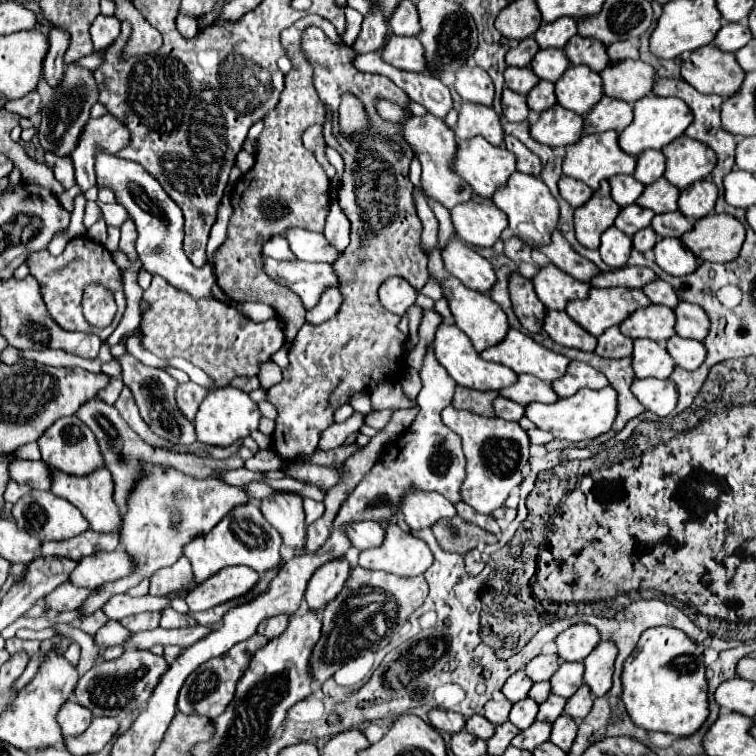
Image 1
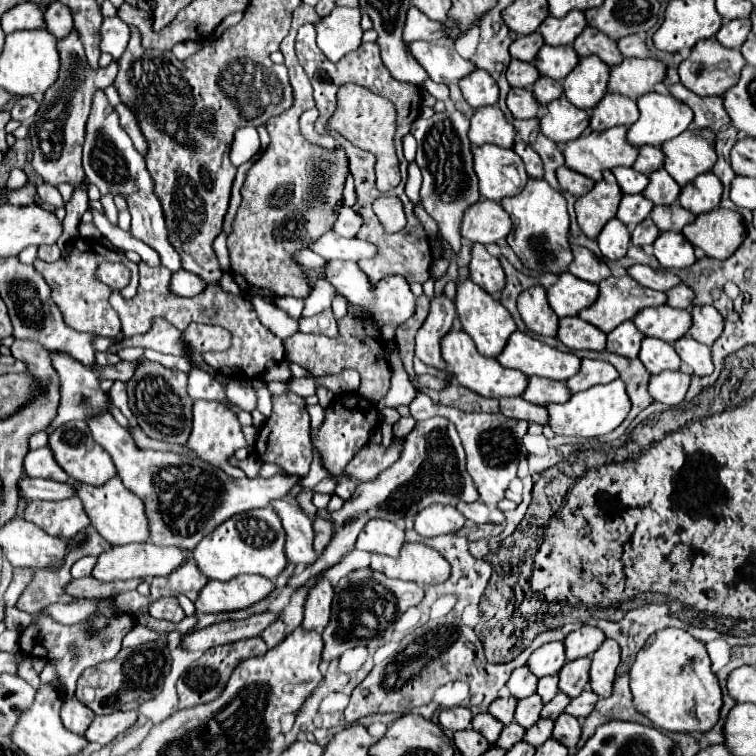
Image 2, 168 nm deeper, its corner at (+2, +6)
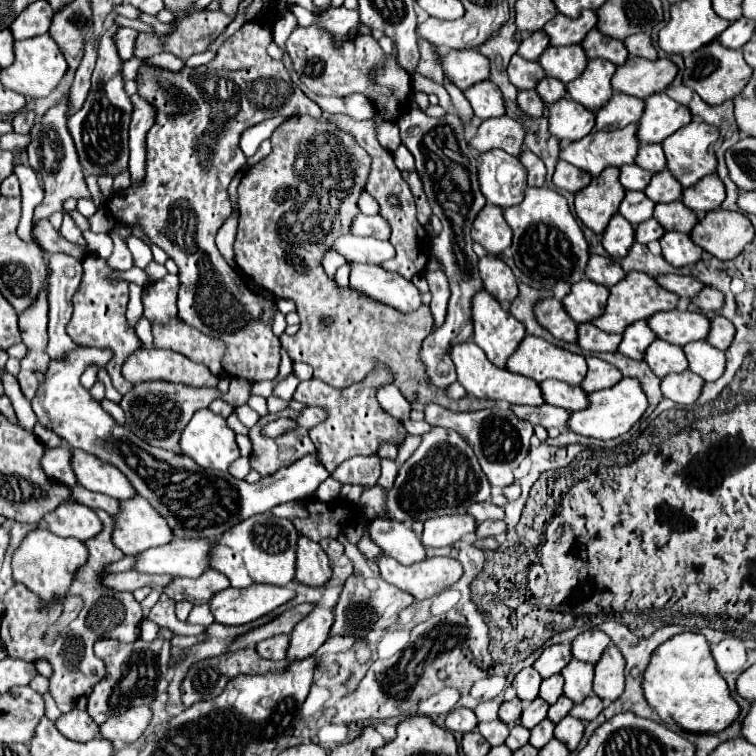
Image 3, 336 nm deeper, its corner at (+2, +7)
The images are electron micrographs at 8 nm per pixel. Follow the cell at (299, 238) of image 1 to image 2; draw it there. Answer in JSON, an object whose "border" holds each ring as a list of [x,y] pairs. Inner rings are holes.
{"border":[[[328,231],[322,235],[316,243],[310,245],[310,249],[324,259],[344,259],[344,261],[360,261],[360,259],[370,259],[378,253],[378,247],[374,243],[362,241],[362,239],[346,239],[336,235],[334,231]]]}

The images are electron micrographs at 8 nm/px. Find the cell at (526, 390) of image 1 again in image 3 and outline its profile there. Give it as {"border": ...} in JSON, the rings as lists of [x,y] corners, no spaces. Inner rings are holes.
{"border":[[[546,380],[540,384],[542,388],[542,398],[546,404],[560,406],[564,410],[582,410],[586,408],[588,394],[580,386],[570,386],[558,380]]]}

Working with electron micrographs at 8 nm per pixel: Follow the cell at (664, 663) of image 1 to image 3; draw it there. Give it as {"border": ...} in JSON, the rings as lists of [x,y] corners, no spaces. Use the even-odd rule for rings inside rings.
{"border":[[[698,632],[676,634],[674,638],[666,640],[662,646],[658,646],[658,650],[654,650],[654,654],[650,658],[650,666],[644,670],[642,690],[644,690],[646,702],[652,706],[652,710],[656,710],[656,714],[660,716],[660,720],[664,724],[678,726],[686,732],[720,732],[726,726],[730,726],[740,712],[736,700],[728,692],[724,678],[716,670],[708,640]]]}

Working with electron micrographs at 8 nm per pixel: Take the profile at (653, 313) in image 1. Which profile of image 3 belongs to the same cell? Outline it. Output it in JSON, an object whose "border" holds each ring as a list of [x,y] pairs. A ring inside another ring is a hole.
{"border":[[[668,310],[650,316],[648,326],[658,338],[670,344],[684,346],[694,340],[704,340],[710,330],[710,320],[700,312]]]}

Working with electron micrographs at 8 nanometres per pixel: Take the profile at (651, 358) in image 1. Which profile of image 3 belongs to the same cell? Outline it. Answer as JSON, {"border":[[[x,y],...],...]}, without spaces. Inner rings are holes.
{"border":[[[656,338],[646,348],[644,360],[658,378],[664,378],[670,372],[682,372],[688,368],[688,360],[682,348],[676,344],[668,344],[666,340],[660,340],[660,338]]]}

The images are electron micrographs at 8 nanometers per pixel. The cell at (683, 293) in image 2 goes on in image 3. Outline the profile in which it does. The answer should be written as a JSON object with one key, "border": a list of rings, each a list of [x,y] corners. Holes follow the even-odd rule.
{"border":[[[704,286],[698,294],[698,298],[692,298],[692,304],[704,312],[712,312],[712,310],[718,310],[722,304],[724,304],[724,298],[722,298],[722,292],[716,290],[716,288],[710,288],[710,286]]]}

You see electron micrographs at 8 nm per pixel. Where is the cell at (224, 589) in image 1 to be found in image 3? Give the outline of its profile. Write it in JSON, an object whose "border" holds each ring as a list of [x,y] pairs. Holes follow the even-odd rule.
{"border":[[[296,581],[280,587],[248,586],[246,590],[226,588],[214,594],[210,600],[210,612],[220,624],[246,624],[292,600],[294,594]]]}

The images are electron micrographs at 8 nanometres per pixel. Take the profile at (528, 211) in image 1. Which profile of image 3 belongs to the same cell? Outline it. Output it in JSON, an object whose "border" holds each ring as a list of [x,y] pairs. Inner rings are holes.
{"border":[[[530,186],[526,188],[526,198],[518,206],[510,206],[504,210],[504,218],[514,230],[514,240],[510,246],[514,262],[526,276],[546,288],[552,288],[558,280],[576,284],[584,278],[588,244],[576,218],[570,214],[564,196],[548,188]]]}

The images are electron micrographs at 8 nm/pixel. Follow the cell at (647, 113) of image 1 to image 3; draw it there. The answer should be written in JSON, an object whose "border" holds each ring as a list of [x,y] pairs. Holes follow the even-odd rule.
{"border":[[[656,92],[644,100],[644,114],[638,124],[640,144],[662,142],[676,130],[684,128],[692,120],[686,106],[674,102],[664,92]]]}

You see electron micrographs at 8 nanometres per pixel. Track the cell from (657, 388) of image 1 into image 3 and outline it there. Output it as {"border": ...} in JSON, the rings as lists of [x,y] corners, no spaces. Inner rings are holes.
{"border":[[[684,370],[680,374],[668,374],[662,378],[662,394],[664,398],[670,398],[678,404],[692,404],[696,402],[696,398],[700,396],[700,388],[702,388],[704,380],[700,376],[696,376],[690,370]]]}

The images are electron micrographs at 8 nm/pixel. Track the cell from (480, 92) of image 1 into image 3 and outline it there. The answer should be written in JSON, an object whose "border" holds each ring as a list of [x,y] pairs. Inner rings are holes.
{"border":[[[490,80],[476,82],[464,94],[466,94],[466,100],[470,102],[474,114],[480,120],[486,120],[486,118],[494,118],[494,116],[502,116],[504,114],[502,92],[500,92],[500,88],[494,82],[490,82]]]}

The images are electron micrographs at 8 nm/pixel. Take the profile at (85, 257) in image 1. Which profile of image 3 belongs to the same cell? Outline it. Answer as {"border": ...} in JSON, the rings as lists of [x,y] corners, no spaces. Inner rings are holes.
{"border":[[[88,254],[82,260],[82,282],[80,288],[76,290],[72,304],[74,304],[74,314],[72,320],[66,326],[66,332],[70,334],[70,338],[74,338],[74,342],[84,344],[84,346],[96,346],[96,348],[110,348],[114,352],[114,358],[106,364],[106,370],[112,378],[114,388],[120,394],[126,394],[132,384],[128,380],[124,380],[124,376],[120,374],[120,368],[124,364],[124,360],[138,350],[142,344],[138,340],[138,336],[134,334],[134,330],[130,328],[128,320],[126,320],[126,304],[129,301],[129,282],[126,280],[110,280],[110,274],[114,272],[108,262],[96,254]]]}

